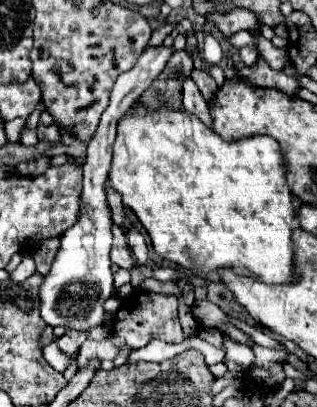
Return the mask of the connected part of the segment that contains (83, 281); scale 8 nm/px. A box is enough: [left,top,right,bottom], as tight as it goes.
[40,46,174,330]

